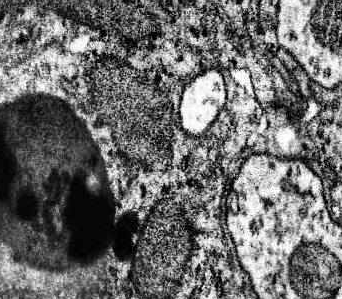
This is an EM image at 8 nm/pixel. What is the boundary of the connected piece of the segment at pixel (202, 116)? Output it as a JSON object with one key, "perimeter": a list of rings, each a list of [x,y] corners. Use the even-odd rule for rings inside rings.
{"perimeter":[[[205,70],[191,80],[181,96],[181,128],[187,136],[203,136],[225,106],[225,82],[219,70]]]}

